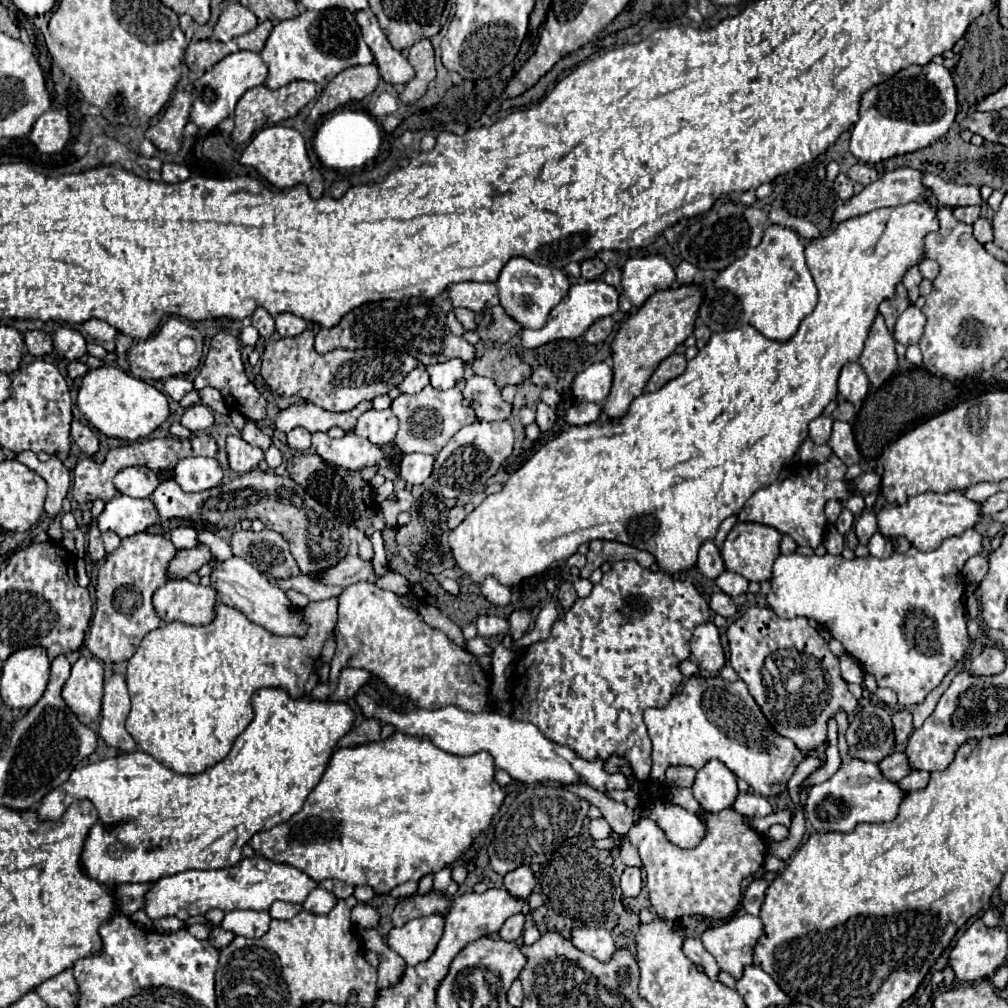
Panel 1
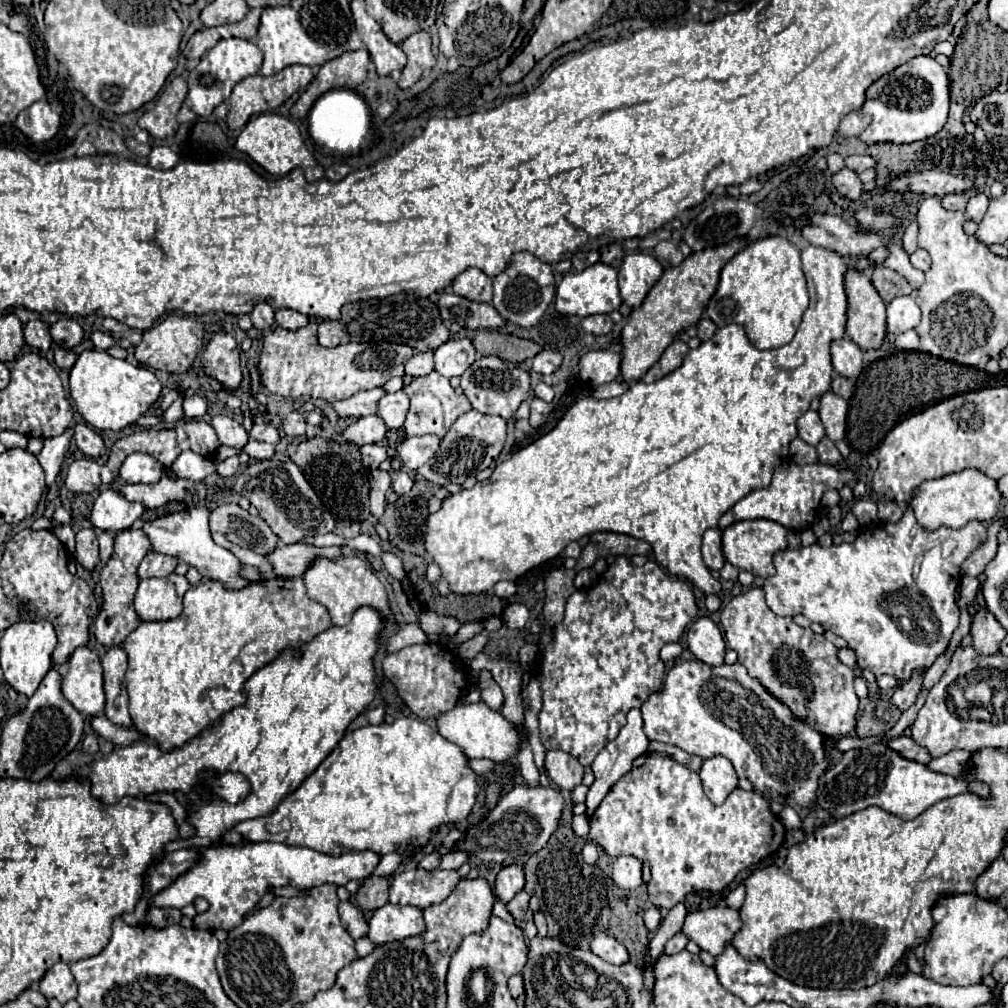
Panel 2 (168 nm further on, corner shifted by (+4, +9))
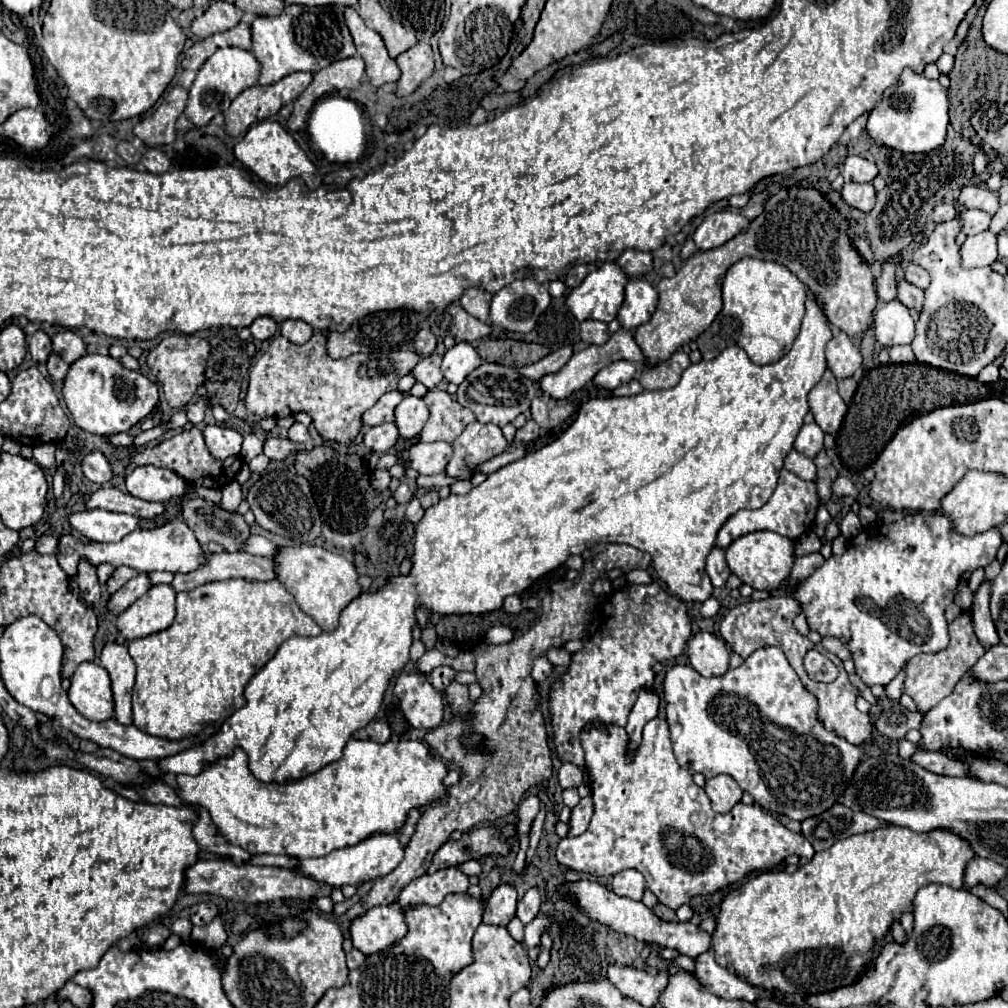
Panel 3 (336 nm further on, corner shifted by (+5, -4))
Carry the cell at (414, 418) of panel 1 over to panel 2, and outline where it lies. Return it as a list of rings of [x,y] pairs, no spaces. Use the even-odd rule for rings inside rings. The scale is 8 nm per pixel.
[[[432,372],[422,378],[414,378],[402,390],[410,398],[410,408],[408,408],[408,414],[404,420],[404,432],[408,438],[410,436],[424,436],[424,434],[434,434],[438,438],[444,438],[444,434],[454,424],[454,420],[472,408],[468,398],[464,394],[454,392],[454,388],[450,386],[450,380],[440,376],[438,372]]]

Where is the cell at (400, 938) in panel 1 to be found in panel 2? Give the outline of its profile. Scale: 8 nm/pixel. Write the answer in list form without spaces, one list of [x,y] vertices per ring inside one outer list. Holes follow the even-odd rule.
[[[392,904],[378,908],[368,920],[368,926],[370,926],[368,938],[374,944],[400,942],[410,936],[420,936],[426,930],[420,908]]]

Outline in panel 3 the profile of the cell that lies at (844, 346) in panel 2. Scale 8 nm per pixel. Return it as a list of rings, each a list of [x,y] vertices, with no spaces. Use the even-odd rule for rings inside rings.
[[[843,331],[835,333],[833,339],[827,343],[827,365],[837,379],[851,377],[861,367],[861,351],[857,343]]]

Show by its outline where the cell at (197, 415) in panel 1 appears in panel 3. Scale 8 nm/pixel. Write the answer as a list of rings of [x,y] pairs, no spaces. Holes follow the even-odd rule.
[[[205,395],[205,397],[201,397],[199,401],[187,405],[187,417],[189,417],[189,421],[191,421],[193,425],[201,423],[203,417],[205,417],[205,409],[207,409],[209,405],[211,405],[211,395]]]

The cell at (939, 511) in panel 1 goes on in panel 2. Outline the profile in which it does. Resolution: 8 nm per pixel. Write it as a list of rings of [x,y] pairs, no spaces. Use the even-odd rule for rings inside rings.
[[[962,470],[962,472],[942,476],[938,480],[922,482],[914,490],[914,496],[910,498],[906,508],[914,510],[914,516],[920,522],[920,526],[924,526],[924,530],[936,530],[940,526],[960,528],[966,526],[970,520],[990,522],[998,512],[1000,500],[1002,496],[996,488],[996,480],[984,476],[978,470]]]

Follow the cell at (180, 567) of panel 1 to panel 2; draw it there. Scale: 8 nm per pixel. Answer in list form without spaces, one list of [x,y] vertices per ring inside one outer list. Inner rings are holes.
[[[148,552],[138,568],[138,576],[140,580],[152,578],[152,576],[168,576],[176,570],[178,562],[176,558],[168,556],[168,554],[156,554],[156,552]]]

